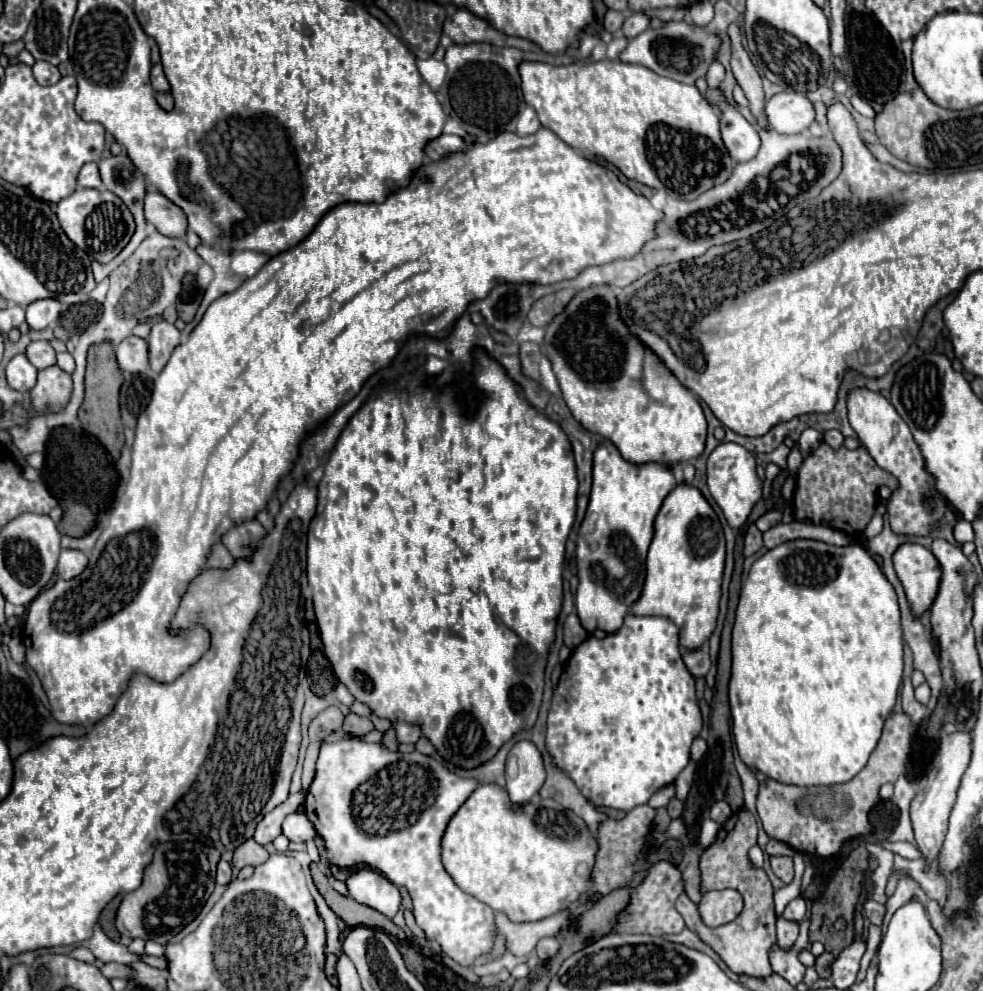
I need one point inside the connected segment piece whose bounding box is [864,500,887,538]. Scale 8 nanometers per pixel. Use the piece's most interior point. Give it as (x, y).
(876, 525)

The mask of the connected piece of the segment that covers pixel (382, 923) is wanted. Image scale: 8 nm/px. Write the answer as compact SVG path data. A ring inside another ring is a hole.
M312 864L310 870L312 870L312 878L314 878L314 884L316 884L318 892L324 896L326 904L346 922L346 926L354 928L354 926L364 924L364 926L370 926L370 928L382 928L384 932L388 932L392 936L400 934L400 928L390 918L380 914L378 910L374 910L370 906L364 906L364 904L358 904L350 896L342 896L340 892L336 892L330 886L326 874L320 872L318 864Z

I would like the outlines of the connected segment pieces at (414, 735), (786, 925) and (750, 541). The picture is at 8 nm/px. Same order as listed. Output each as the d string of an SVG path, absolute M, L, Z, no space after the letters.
M396 722L396 734L400 742L418 742L422 736L420 726L406 724L406 722Z
M778 918L776 922L776 930L778 930L778 938L776 944L782 950L790 950L798 938L798 924L796 922L786 922L784 918Z
M750 524L744 538L744 556L752 556L760 548L762 548L762 532L756 528L756 524Z

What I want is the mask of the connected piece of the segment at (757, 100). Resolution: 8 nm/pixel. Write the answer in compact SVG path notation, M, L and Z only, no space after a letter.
M736 24L728 28L728 36L732 40L732 72L734 72L734 78L750 102L750 112L756 118L756 124L764 130L770 130L766 114L764 114L766 100L764 100L764 90L762 90L762 78L758 76L758 72L752 66L746 50L740 44L740 30Z

